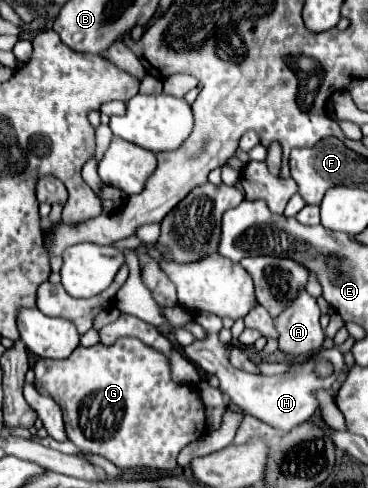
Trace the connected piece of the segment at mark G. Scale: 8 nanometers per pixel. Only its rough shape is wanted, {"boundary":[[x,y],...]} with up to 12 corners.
{"boundary":[[138,339],[40,359],[68,439],[174,469],[200,395]]}

